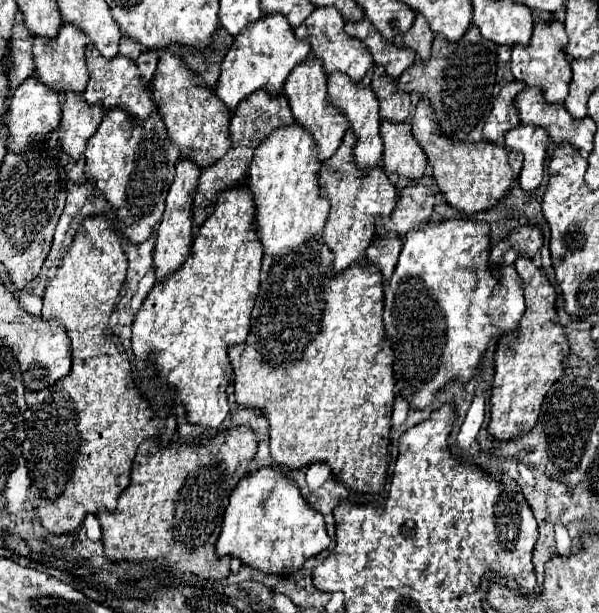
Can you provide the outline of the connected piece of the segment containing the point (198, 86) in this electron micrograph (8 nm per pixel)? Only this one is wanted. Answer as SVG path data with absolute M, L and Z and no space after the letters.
M171 49L163 51L149 91L163 117L169 141L173 141L173 145L181 151L181 159L189 159L197 167L207 167L223 157L223 153L229 149L227 127L231 111L217 99L213 89L205 89L203 81L191 75L181 57Z

